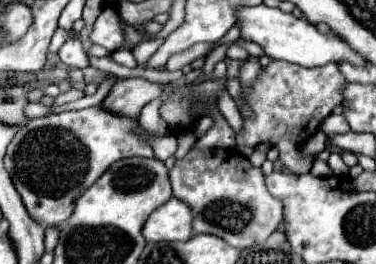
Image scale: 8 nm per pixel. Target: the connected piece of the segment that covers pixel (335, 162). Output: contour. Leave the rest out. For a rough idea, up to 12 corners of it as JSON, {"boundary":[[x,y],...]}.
{"boundary":[[331,153],[327,163],[337,176],[347,175],[349,167],[340,154]]}

